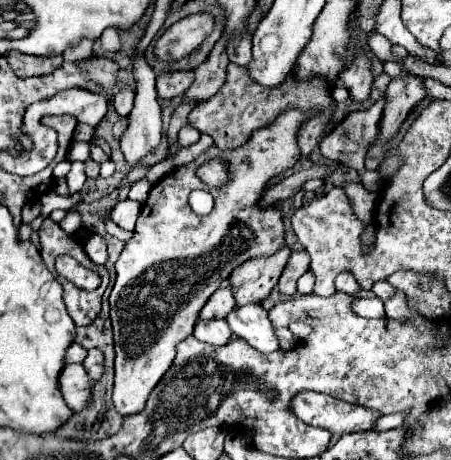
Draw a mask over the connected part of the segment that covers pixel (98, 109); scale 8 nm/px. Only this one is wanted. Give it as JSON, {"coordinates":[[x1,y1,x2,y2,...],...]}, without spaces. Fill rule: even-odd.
{"coordinates":[[68,89,56,93,52,99,30,105,24,115,24,129,26,133,32,133,34,129,38,129,38,119,42,119,44,115,60,115,60,113,74,115,78,123,88,123,96,127,106,115,106,107,108,101,102,95,90,93,86,89]]}

